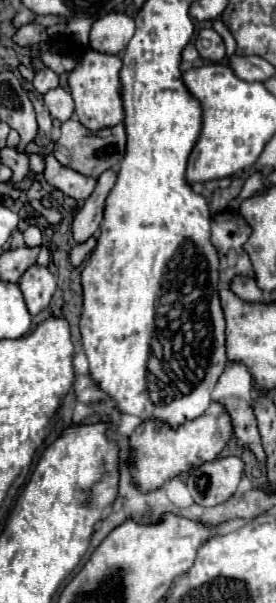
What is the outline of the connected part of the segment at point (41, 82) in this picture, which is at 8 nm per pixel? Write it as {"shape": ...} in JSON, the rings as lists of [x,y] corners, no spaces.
{"shape":[[[41,68],[39,72],[35,72],[35,80],[33,80],[33,86],[39,94],[47,94],[49,90],[57,88],[59,86],[59,78],[55,72],[51,72],[49,68]]]}

